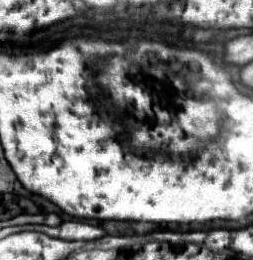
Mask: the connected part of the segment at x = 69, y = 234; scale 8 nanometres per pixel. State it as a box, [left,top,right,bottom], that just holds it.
[36,220,106,240]

